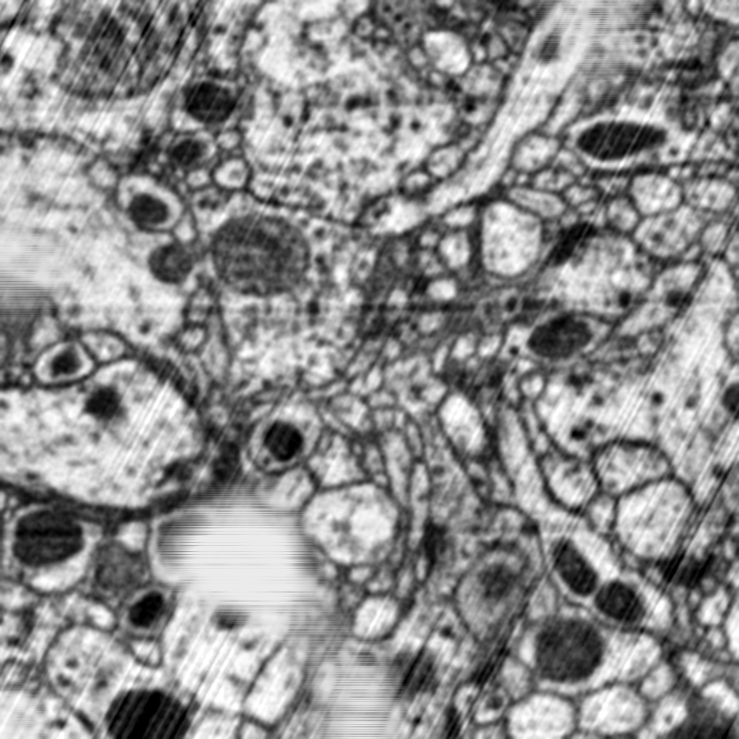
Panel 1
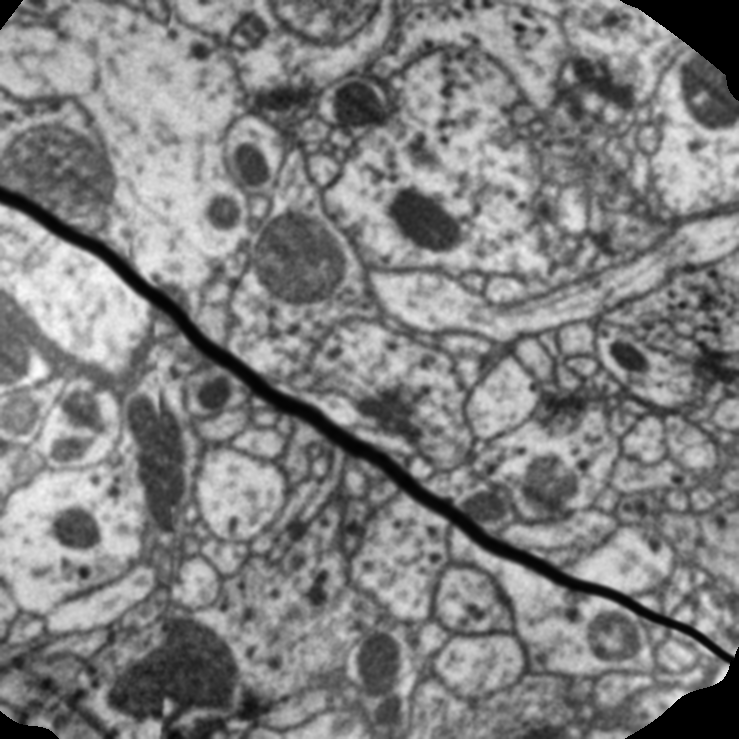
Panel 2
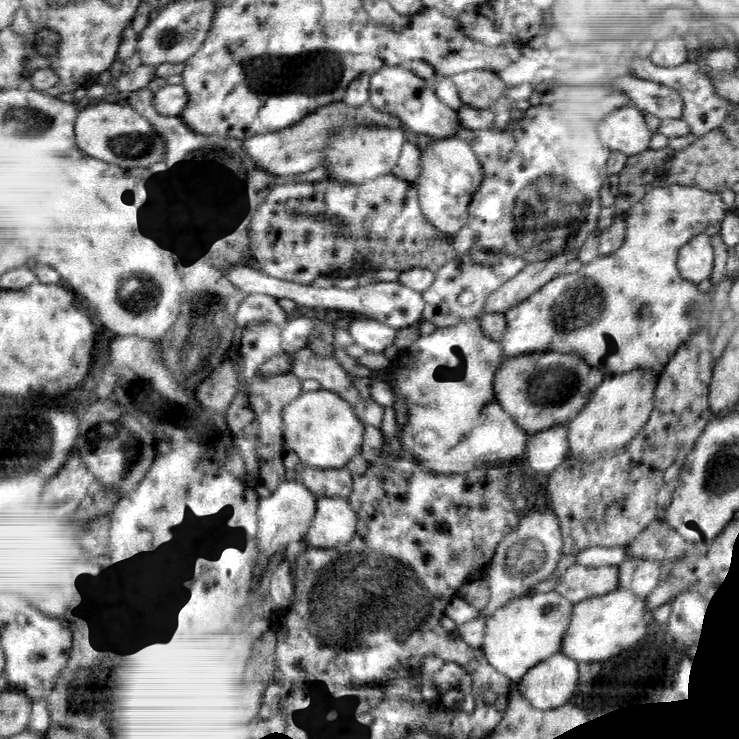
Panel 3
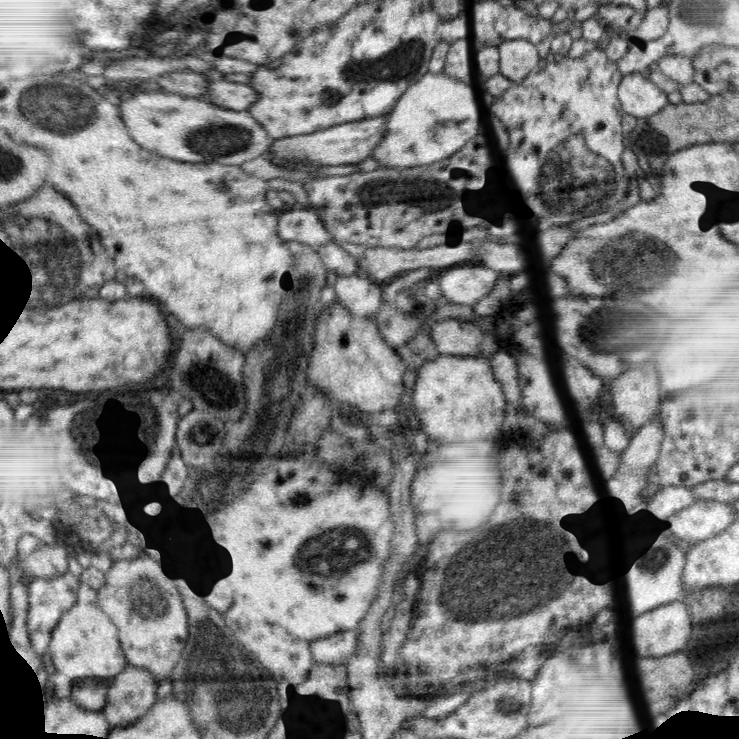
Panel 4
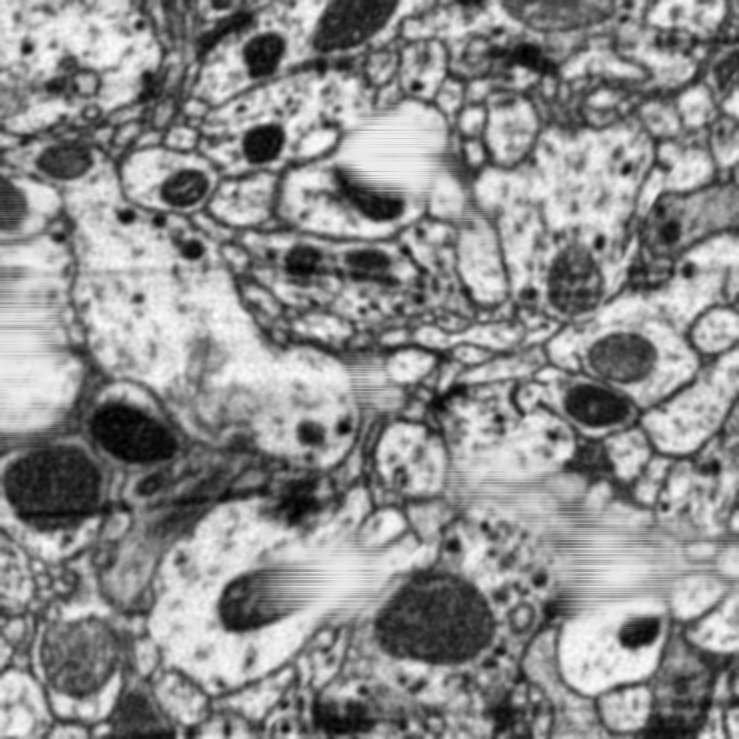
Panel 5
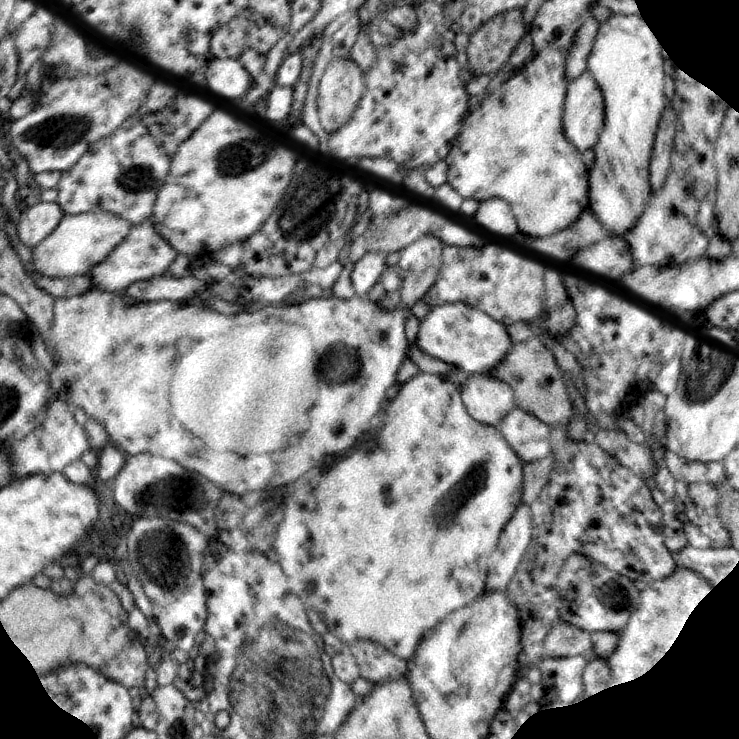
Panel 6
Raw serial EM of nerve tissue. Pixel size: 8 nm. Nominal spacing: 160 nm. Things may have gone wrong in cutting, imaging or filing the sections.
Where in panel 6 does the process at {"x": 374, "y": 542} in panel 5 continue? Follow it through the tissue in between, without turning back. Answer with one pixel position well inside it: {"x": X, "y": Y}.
{"x": 487, "y": 398}

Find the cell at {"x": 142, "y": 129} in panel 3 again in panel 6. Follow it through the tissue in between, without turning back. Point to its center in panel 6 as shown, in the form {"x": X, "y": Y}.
{"x": 80, "y": 243}

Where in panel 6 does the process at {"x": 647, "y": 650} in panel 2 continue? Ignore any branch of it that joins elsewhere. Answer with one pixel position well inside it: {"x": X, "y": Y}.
{"x": 511, "y": 143}

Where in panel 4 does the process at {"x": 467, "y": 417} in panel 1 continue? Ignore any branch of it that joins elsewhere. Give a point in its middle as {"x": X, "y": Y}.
{"x": 464, "y": 284}

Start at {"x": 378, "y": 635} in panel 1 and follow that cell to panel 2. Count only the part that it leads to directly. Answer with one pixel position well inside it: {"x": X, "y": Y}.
{"x": 196, "y": 583}

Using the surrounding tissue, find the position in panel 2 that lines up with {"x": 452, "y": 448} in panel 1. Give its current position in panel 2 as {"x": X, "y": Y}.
{"x": 348, "y": 503}

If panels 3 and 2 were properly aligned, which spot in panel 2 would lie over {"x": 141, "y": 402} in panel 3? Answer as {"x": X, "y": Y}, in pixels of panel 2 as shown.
{"x": 134, "y": 386}

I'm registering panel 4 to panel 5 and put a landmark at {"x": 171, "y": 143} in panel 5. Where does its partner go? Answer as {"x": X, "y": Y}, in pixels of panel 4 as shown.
{"x": 195, "y": 85}

